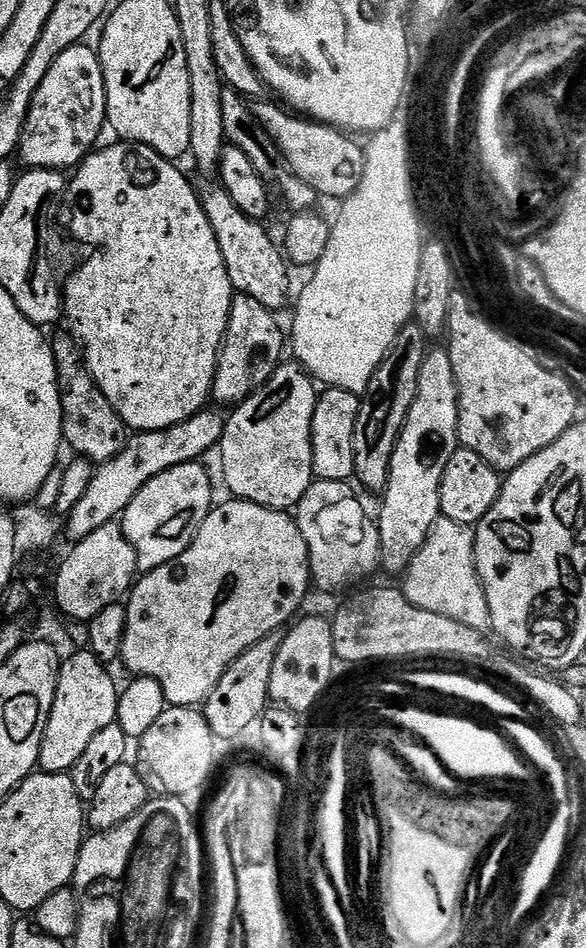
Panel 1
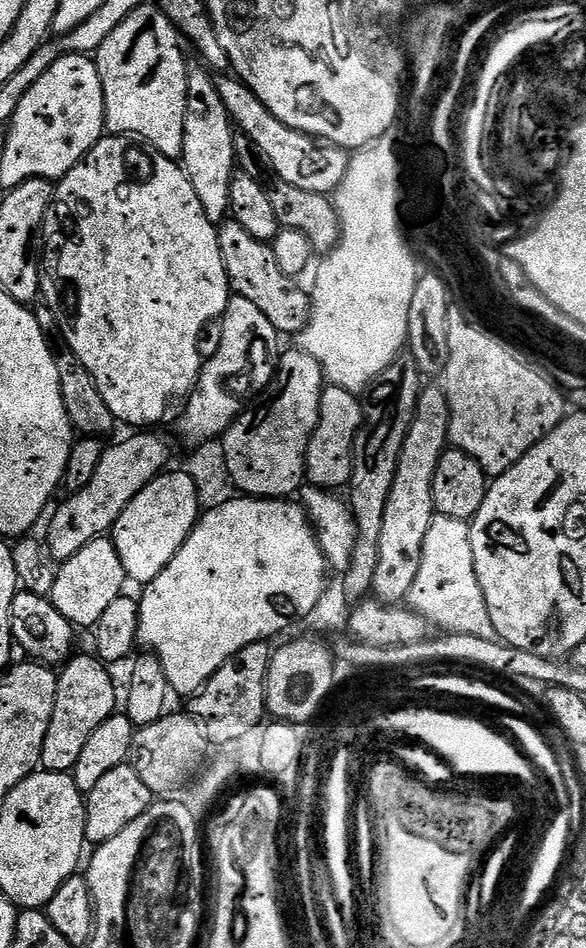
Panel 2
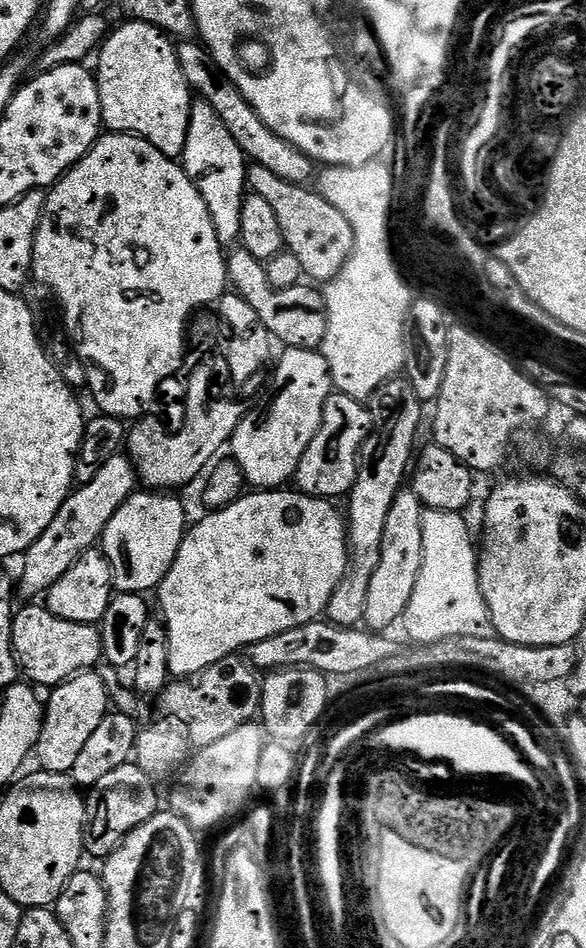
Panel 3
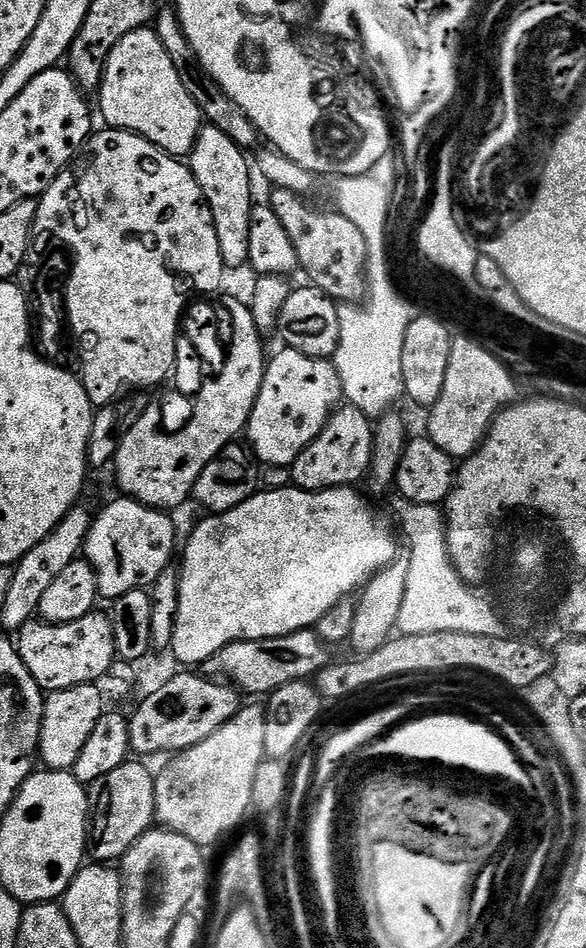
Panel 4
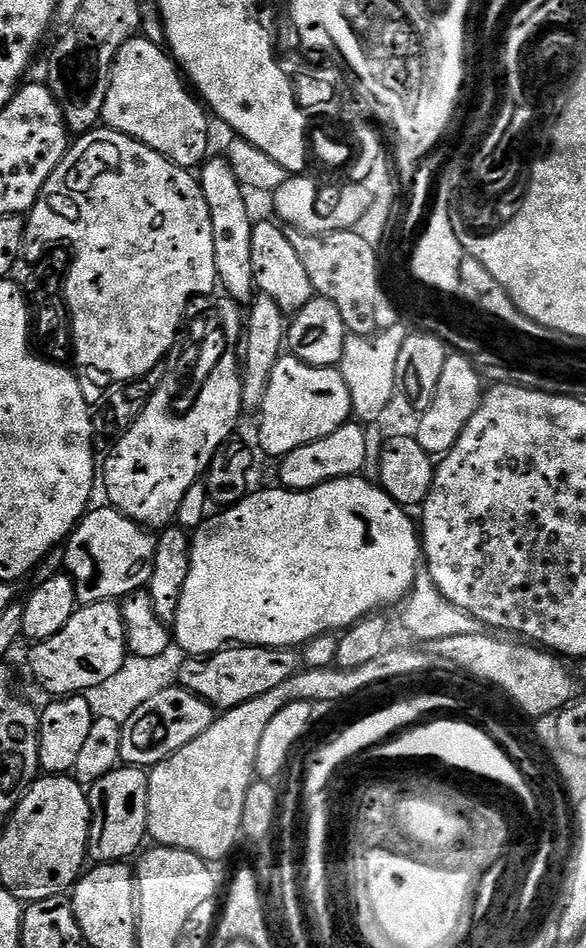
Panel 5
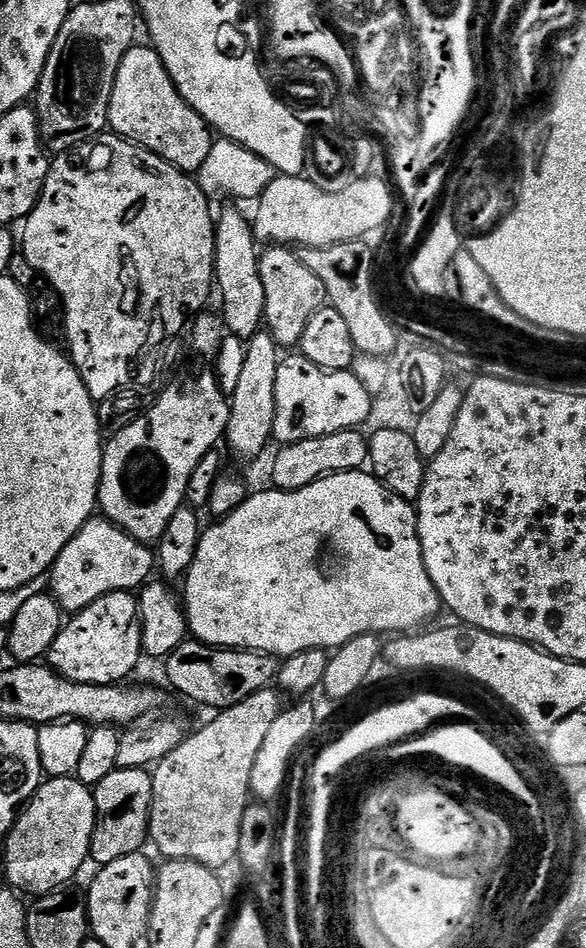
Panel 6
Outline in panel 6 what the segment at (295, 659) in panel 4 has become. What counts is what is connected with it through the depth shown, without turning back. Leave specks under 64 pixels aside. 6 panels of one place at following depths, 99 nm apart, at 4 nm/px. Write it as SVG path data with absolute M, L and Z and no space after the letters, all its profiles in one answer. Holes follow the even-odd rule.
M189 638L182 646L165 657L166 678L171 686L184 696L189 696L196 704L205 704L212 710L223 710L238 706L250 694L267 687L276 676L278 662L275 657L263 653L249 652L247 649L213 648L209 644Z

